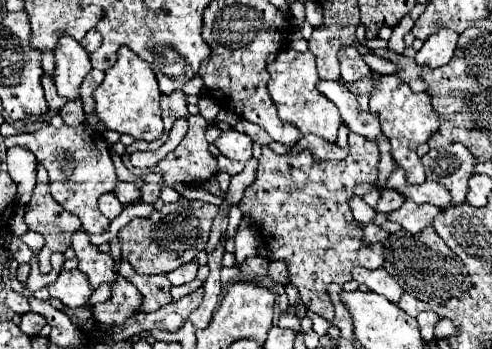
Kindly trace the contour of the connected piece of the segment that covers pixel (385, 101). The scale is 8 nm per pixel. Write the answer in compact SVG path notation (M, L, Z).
M382 75L380 83L372 89L370 95L370 113L376 113L382 125L384 137L388 137L392 145L392 159L398 167L406 173L406 181L410 184L422 184L426 181L426 174L421 158L416 149L428 141L440 127L440 119L430 105L430 97L426 93L414 93L406 83L402 83L396 75Z

